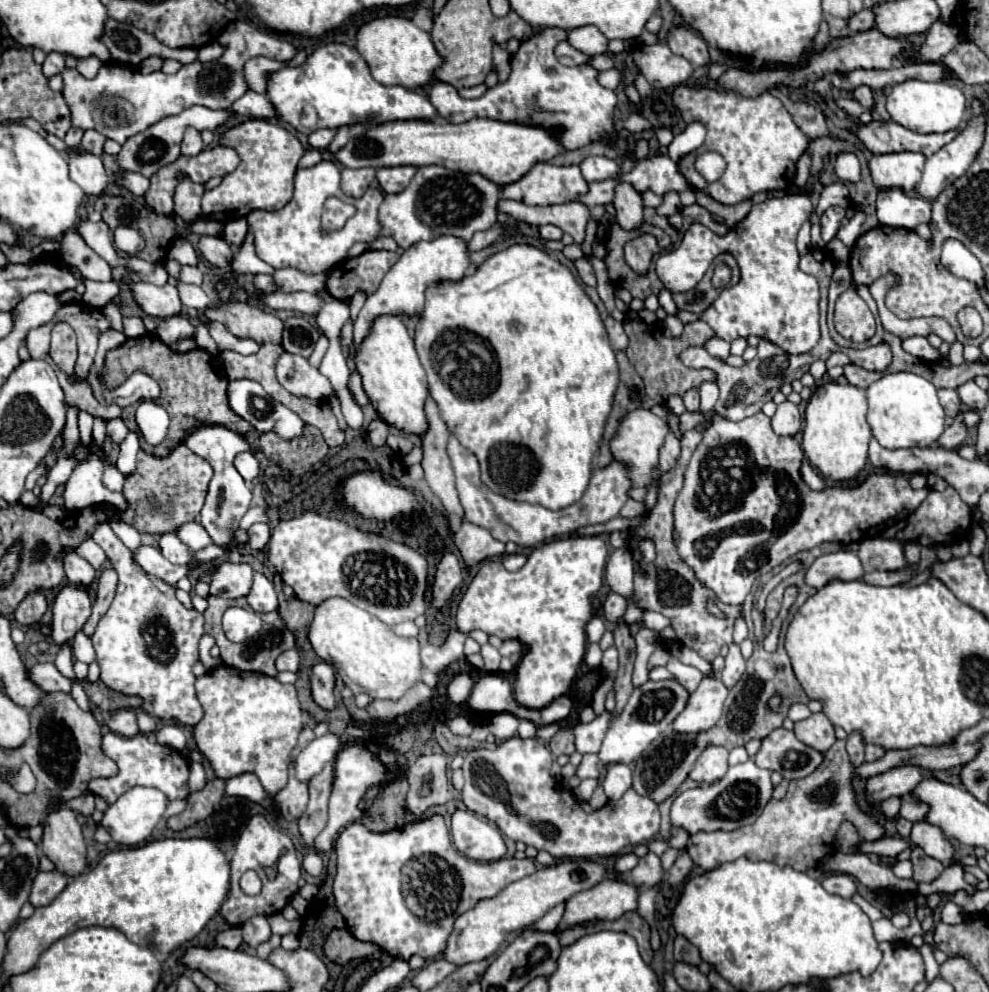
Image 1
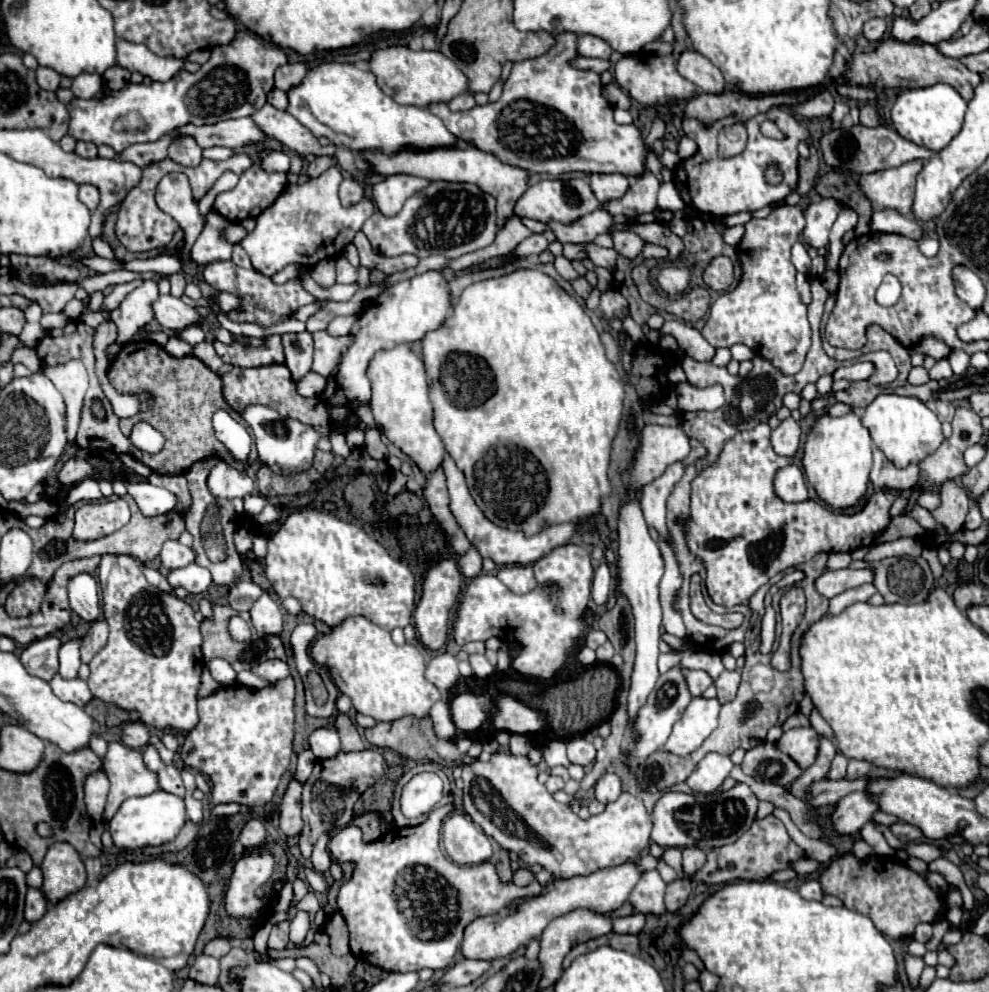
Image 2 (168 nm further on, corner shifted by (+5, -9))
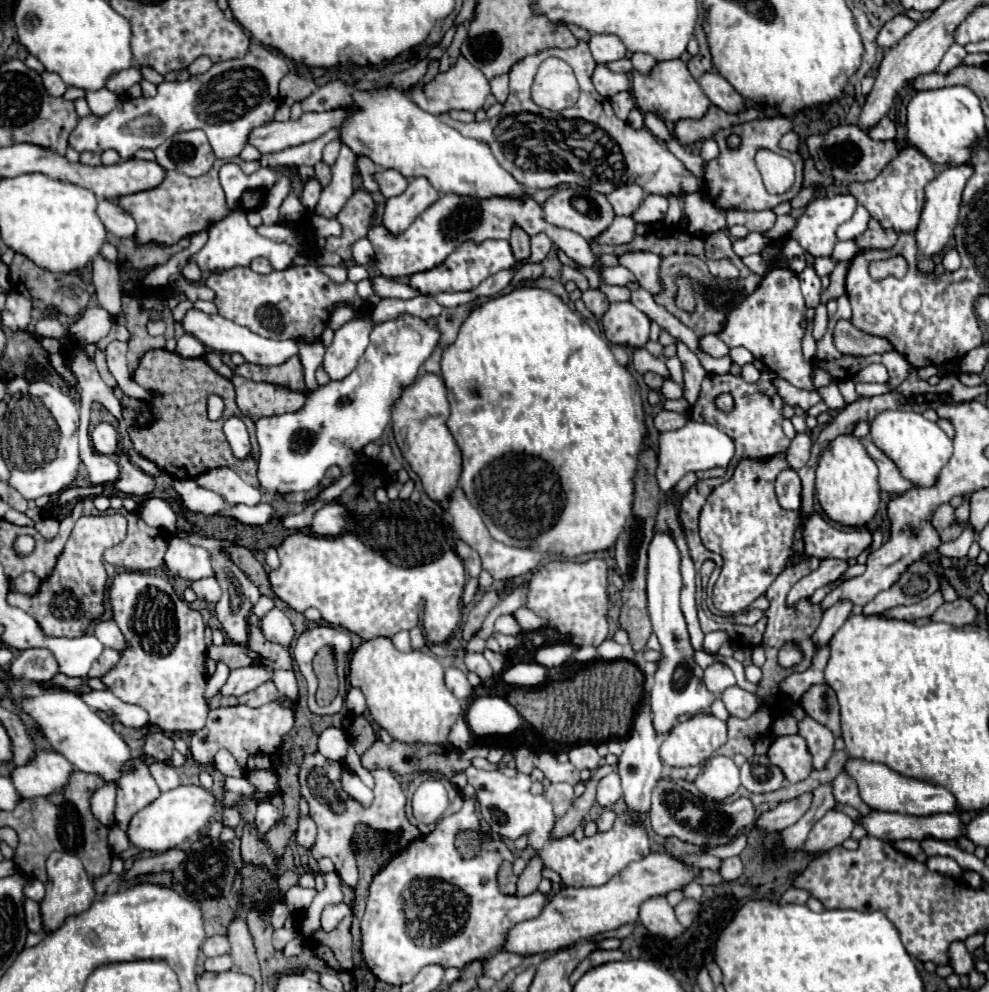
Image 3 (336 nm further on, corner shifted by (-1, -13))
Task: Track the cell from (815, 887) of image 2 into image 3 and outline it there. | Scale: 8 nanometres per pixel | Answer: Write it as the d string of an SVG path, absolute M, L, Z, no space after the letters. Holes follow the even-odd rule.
M790 888L782 894L780 898L780 904L806 904L808 900L808 892L806 890L800 890L800 888Z

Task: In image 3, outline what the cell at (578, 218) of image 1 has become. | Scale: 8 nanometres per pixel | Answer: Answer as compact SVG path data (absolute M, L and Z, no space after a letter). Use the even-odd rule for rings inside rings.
M616 216L614 222L610 224L610 228L604 230L592 242L596 242L596 244L628 244L628 242L632 242L632 238L636 234L636 226L638 226L638 222L634 222L632 218Z

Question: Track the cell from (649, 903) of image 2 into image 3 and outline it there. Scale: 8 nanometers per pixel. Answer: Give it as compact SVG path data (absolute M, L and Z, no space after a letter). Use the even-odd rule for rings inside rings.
M650 898L640 908L640 922L646 930L650 930L656 936L674 940L682 936L684 928L676 920L674 908L668 904L666 898Z

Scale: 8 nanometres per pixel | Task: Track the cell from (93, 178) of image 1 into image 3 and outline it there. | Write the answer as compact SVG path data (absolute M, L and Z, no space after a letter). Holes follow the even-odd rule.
M100 200L98 202L98 214L100 214L106 230L112 232L114 236L132 238L136 234L136 222L118 204L114 204L110 200Z

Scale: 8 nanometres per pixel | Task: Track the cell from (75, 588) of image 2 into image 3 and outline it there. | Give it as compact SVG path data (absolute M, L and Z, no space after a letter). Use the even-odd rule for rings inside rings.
M98 622L96 626L94 626L94 634L96 634L96 638L106 646L106 648L112 648L112 650L116 650L116 652L124 652L124 648L126 648L126 638L124 638L124 634L120 632L120 628L118 628L118 624L116 622Z

